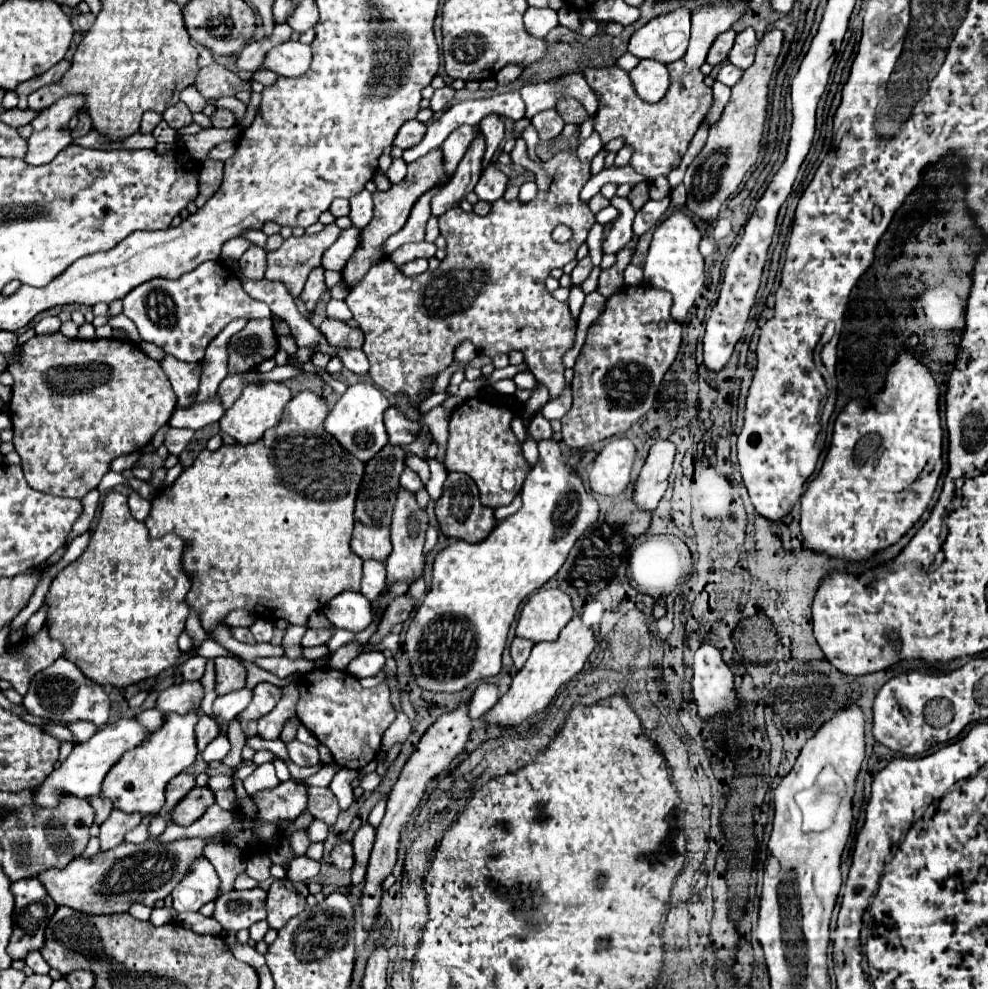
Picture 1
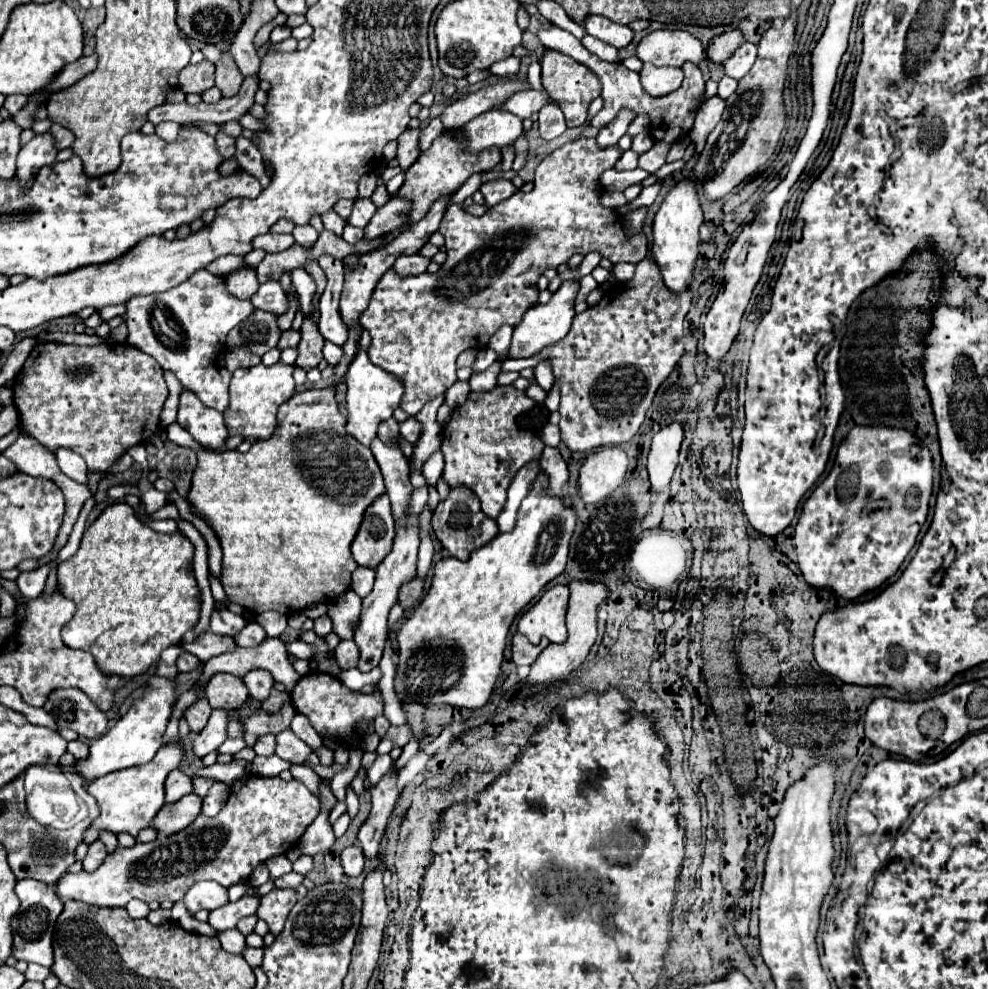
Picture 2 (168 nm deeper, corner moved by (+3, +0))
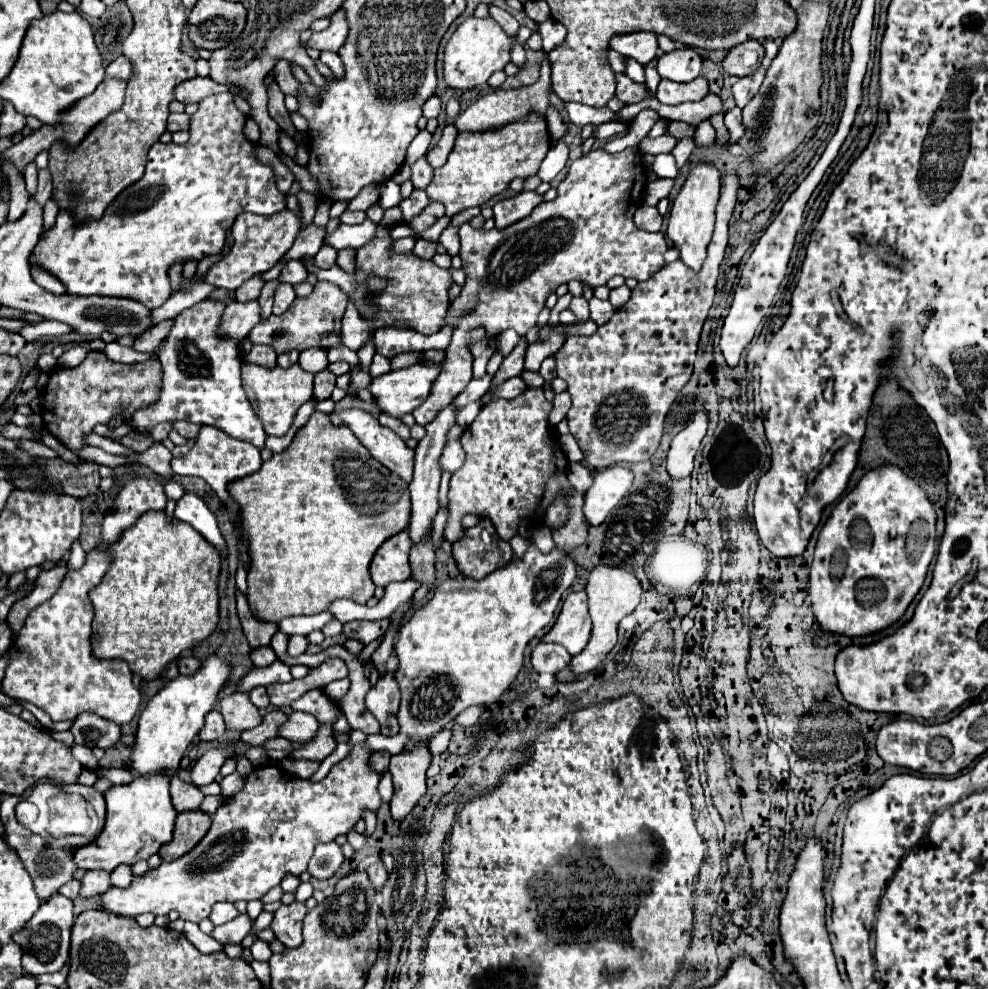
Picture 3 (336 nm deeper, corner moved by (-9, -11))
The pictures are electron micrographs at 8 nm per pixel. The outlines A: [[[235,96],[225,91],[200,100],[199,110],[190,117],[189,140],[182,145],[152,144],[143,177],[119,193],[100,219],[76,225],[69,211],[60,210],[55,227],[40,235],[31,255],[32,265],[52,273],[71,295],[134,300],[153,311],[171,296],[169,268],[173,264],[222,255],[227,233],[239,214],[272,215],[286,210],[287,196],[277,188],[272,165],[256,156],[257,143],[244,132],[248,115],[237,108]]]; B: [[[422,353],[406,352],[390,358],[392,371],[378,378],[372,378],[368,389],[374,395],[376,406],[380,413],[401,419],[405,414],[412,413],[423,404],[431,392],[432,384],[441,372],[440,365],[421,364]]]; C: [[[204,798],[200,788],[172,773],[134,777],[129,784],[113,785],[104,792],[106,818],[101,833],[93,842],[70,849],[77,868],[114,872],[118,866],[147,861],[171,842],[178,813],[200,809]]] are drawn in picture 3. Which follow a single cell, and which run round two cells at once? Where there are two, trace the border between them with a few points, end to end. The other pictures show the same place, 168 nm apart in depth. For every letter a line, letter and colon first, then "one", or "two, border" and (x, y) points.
A: one
B: two, border (419, 363), (405, 367), (392, 370)
C: two, border (170, 774), (170, 801), (177, 813)

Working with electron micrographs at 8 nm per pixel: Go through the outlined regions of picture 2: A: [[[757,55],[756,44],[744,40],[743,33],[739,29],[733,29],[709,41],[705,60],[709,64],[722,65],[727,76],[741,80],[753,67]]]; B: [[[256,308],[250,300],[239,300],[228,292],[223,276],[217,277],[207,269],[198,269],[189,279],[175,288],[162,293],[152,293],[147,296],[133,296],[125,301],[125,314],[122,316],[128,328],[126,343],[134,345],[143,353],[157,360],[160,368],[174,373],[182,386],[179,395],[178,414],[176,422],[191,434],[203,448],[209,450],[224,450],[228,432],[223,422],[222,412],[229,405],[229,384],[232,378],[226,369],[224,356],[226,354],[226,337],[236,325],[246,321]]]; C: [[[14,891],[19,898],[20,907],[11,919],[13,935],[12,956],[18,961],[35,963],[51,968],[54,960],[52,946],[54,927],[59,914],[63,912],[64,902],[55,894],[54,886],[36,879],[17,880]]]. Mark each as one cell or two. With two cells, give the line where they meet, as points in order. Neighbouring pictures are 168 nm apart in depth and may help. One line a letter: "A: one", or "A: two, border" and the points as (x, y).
A: two, border (744, 40), (733, 53), (721, 64)
B: two, border (182, 388), (185, 387), (193, 392), (206, 406), (221, 412)
C: one

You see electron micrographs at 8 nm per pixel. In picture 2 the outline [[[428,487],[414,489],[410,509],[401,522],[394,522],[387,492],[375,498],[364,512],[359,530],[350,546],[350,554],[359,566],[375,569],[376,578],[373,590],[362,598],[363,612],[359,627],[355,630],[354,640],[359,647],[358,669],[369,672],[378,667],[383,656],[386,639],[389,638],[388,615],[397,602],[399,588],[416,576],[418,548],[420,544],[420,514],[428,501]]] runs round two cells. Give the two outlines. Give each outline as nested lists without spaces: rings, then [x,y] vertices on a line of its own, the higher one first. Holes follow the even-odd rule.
[[[428,487],[414,489],[412,493],[410,509],[406,516],[396,524],[396,535],[391,553],[383,558],[381,564],[376,567],[376,578],[373,590],[366,597],[362,598],[363,612],[360,617],[359,627],[355,630],[354,640],[359,647],[360,659],[358,669],[362,672],[369,672],[378,667],[383,656],[383,649],[386,639],[389,638],[388,615],[397,602],[399,588],[408,583],[416,576],[416,565],[418,561],[418,548],[420,544],[420,514],[428,501]]]
[[[387,492],[375,498],[364,512],[359,530],[350,546],[350,554],[359,566],[376,569],[391,553],[396,535],[389,496]]]

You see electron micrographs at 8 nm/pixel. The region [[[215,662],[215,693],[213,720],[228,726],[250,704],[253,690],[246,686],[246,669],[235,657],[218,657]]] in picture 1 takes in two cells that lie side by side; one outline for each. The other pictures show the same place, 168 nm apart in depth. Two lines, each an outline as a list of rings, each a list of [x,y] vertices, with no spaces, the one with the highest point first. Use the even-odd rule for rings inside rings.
[[[218,657],[215,662],[215,693],[227,695],[246,686],[246,669],[235,657]]]
[[[247,686],[237,692],[216,696],[212,709],[215,723],[219,726],[228,726],[230,721],[237,719],[237,715],[246,709],[252,696],[253,690],[250,690]]]

